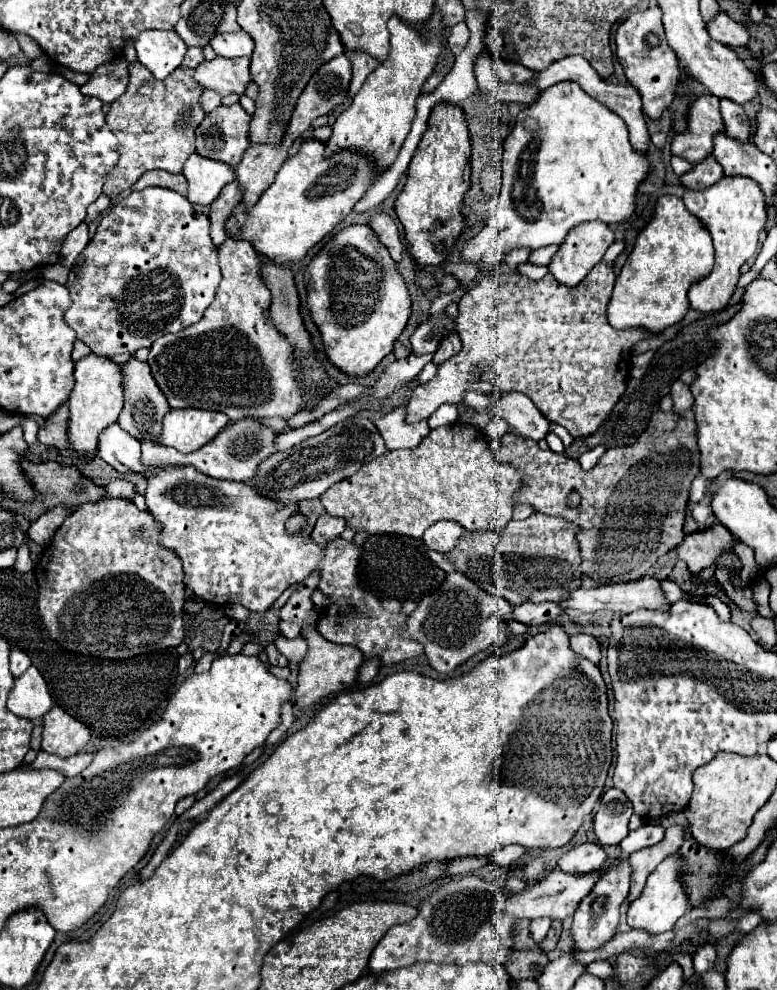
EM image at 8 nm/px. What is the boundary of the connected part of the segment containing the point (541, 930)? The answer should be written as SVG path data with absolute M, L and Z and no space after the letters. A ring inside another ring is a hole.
M540 917L540 919L534 919L534 921L530 923L530 935L532 935L532 939L534 939L536 943L540 943L540 941L546 937L548 929L550 929L550 919Z

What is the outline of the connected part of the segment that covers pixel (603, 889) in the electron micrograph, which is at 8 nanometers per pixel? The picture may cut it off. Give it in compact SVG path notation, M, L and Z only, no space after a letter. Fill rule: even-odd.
M622 859L622 863L618 863L618 867L610 871L610 875L602 875L602 879L598 879L598 883L594 885L594 891L590 891L586 899L582 899L578 911L574 913L574 923L572 923L572 941L576 949L580 951L598 949L612 939L620 921L620 905L628 895L630 875L632 875L632 865L628 859Z

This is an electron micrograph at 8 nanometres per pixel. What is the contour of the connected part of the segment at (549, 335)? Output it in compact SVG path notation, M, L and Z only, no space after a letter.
M602 261L588 273L588 277L578 287L566 287L566 285L558 283L550 273L544 279L540 279L540 281L530 281L528 277L524 277L518 271L506 273L506 271L500 271L500 269L494 269L488 275L484 275L480 279L480 283L476 287L472 287L470 291L466 291L466 295L458 303L458 311L460 313L458 313L456 323L458 323L458 335L460 335L460 339L464 343L462 351L458 355L454 355L454 359L442 363L438 367L434 379L430 379L428 383L424 383L424 385L420 385L420 387L416 387L412 391L412 397L410 397L408 405L406 405L406 421L408 423L414 423L414 421L428 419L440 405L444 405L444 403L454 403L456 405L458 401L462 401L468 391L476 391L476 393L478 391L480 393L510 393L510 391L520 391L520 393L528 395L534 401L534 405L546 415L546 419L550 419L552 423L558 423L558 425L566 427L572 437L586 437L586 435L596 433L600 427L606 425L606 421L610 419L616 403L620 401L620 397L624 395L624 391L628 387L628 377L630 377L628 367L630 367L632 345L636 341L640 341L640 339L646 339L646 333L644 331L616 331L614 327L610 327L610 323L606 319L606 303L610 299L610 293L612 293L612 287L614 287L614 279L616 279L616 275L612 271L612 265L602 263Z

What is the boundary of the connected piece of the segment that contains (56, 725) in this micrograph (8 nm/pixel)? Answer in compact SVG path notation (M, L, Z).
M54 705L44 715L42 731L42 751L60 757L70 757L80 753L90 739L90 731L84 723L70 717L64 709Z

